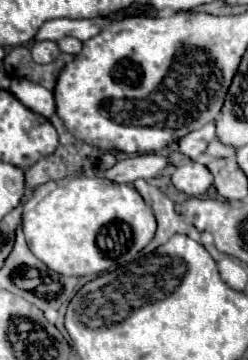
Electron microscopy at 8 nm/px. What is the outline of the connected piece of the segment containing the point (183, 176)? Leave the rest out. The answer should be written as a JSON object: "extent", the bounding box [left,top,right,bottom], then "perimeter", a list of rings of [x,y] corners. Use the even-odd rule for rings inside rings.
{"extent":[171,162,213,196],"perimeter":[[[189,162],[175,170],[175,174],[171,176],[171,182],[177,190],[185,192],[187,196],[201,196],[213,184],[213,174],[205,164]]]}

